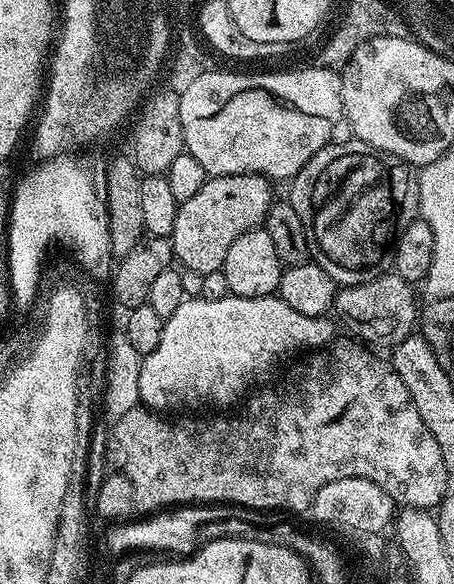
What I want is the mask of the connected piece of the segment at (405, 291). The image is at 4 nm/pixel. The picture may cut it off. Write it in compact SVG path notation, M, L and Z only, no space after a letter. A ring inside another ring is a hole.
M388 273L373 277L373 281L340 286L335 293L333 311L334 314L339 314L338 322L343 322L356 335L356 340L367 345L376 343L379 347L393 349L416 330L415 291L416 288L404 281L400 275Z

